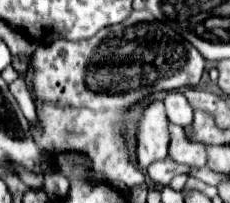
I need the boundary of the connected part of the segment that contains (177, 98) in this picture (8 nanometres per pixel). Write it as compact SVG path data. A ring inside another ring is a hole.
M171 91L163 97L163 105L167 111L167 119L175 125L189 125L193 121L193 109L187 103L187 99L179 91Z

